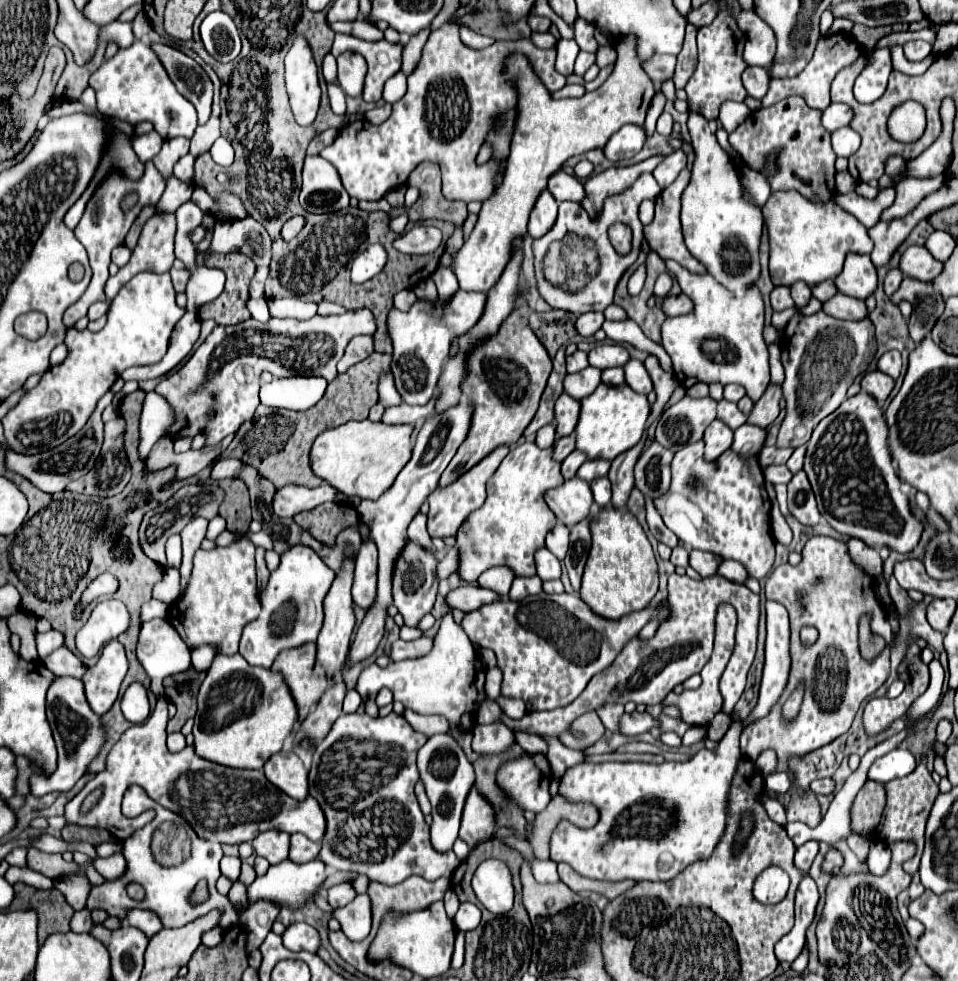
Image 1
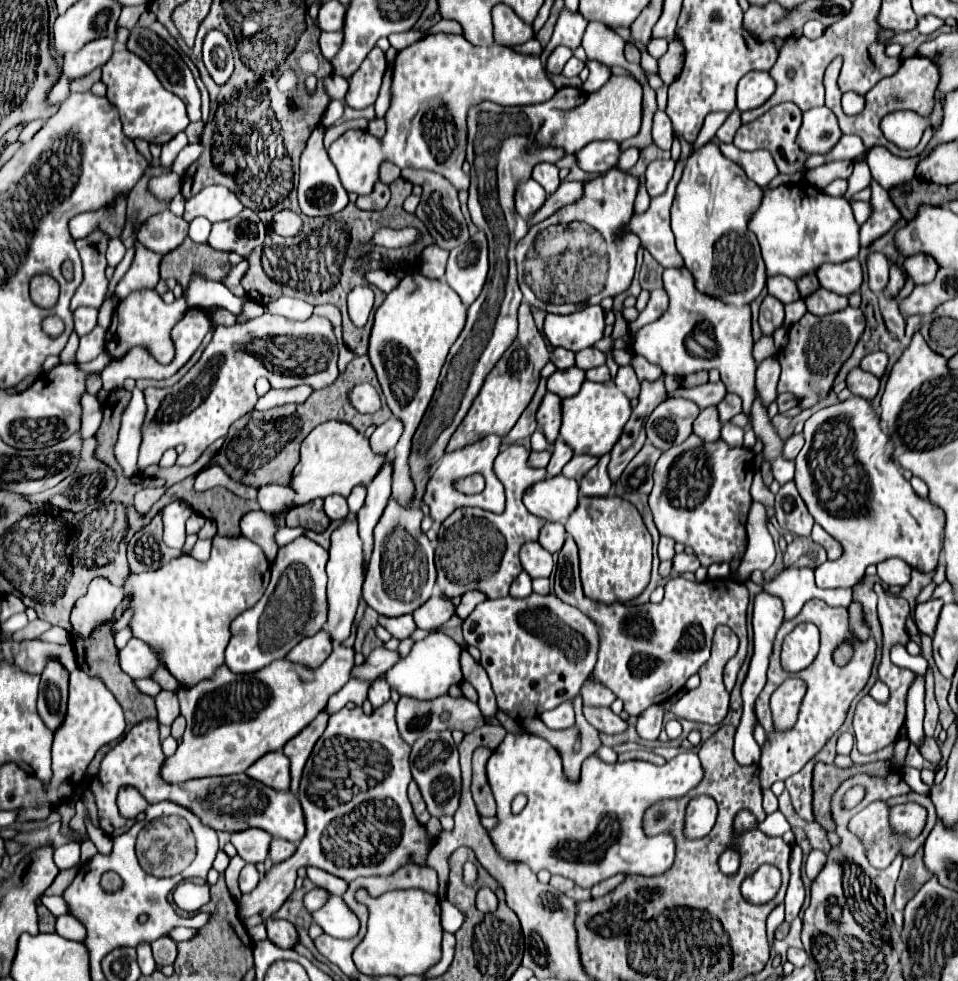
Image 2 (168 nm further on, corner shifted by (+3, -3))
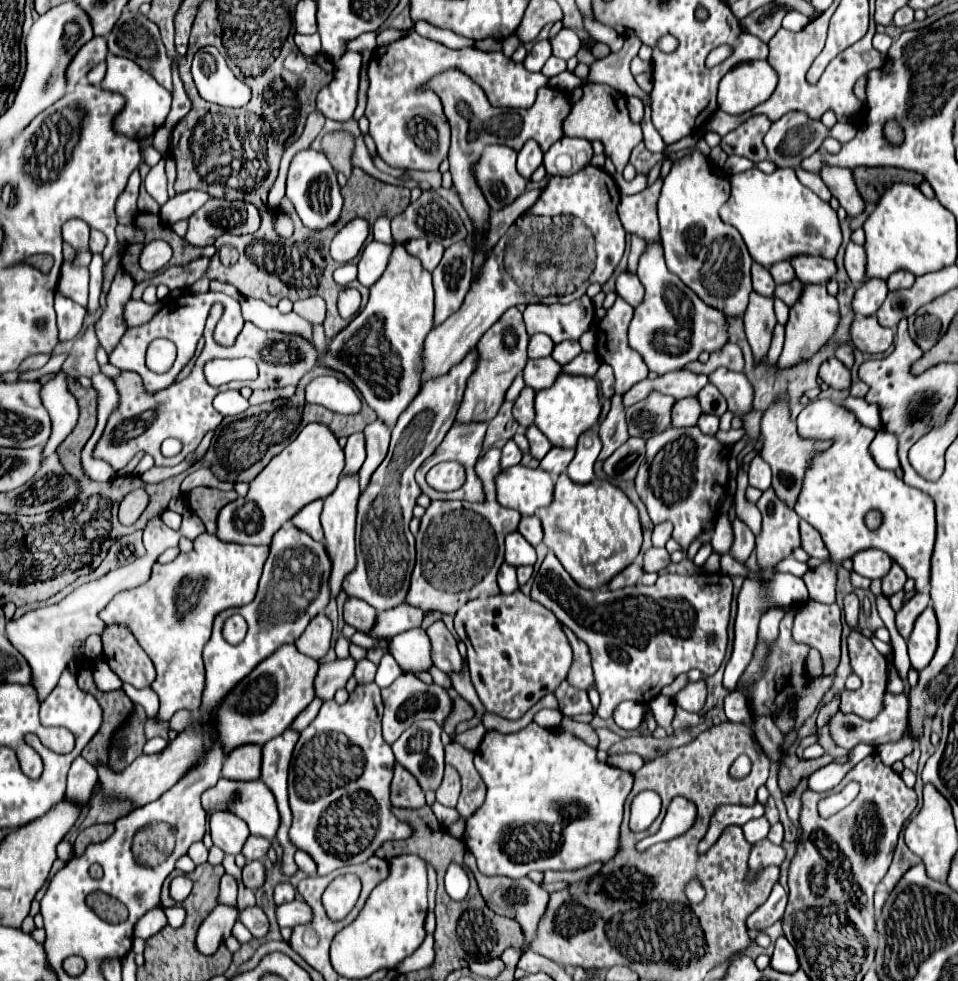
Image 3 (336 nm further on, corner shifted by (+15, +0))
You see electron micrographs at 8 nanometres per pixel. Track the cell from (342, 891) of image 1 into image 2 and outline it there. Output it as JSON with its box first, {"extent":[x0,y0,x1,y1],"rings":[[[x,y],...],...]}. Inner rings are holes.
{"extent":[304,888,328,912],"rings":[[[312,888],[306,896],[304,896],[304,906],[310,910],[310,912],[316,912],[320,910],[328,900],[328,890],[324,888]]]}

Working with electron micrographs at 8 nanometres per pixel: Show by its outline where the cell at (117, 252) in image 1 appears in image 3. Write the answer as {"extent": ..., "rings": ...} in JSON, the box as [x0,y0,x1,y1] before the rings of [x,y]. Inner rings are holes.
{"extent":[90,229,106,253],"rings":[[[92,229],[90,231],[90,251],[92,253],[102,253],[104,245],[106,245],[106,235],[98,229]]]}

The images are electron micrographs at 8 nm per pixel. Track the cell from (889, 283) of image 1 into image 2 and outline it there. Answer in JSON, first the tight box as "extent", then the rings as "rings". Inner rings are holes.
{"extent":[868,254,890,296],"rings":[[[870,254],[868,256],[868,282],[870,290],[880,296],[884,288],[888,286],[888,276],[890,276],[890,262],[886,260],[884,254]]]}

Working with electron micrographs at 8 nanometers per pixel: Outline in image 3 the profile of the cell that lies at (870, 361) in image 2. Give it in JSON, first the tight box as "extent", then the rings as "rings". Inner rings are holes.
{"extent":[834,343,854,369],"rings":[[[842,343],[842,345],[836,347],[836,353],[834,353],[834,355],[836,355],[836,359],[840,359],[840,361],[850,369],[852,363],[854,363],[854,355],[852,355],[852,353],[854,353],[854,349],[852,349],[850,345]]]}

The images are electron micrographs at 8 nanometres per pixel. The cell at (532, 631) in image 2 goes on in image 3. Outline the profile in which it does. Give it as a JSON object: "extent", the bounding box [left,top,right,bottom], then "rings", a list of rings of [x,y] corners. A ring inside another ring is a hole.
{"extent":[454,591,572,719],"rings":[[[522,591],[468,601],[454,617],[454,629],[468,647],[472,685],[486,707],[506,719],[520,719],[536,701],[552,693],[572,663],[572,649],[560,621]]]}

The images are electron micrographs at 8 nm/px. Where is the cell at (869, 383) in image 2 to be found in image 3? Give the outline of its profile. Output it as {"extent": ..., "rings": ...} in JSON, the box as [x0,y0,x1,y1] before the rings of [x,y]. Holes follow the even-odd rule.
{"extent":[818,357,850,389],"rings":[[[830,357],[828,361],[824,361],[820,365],[818,377],[828,387],[834,387],[834,389],[848,389],[850,387],[850,371],[844,365],[840,365],[840,361],[836,361],[836,357]]]}

